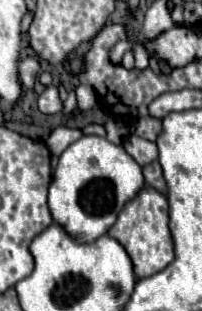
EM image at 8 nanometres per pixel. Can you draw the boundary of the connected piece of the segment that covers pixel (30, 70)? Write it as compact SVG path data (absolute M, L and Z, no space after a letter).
M33 55L23 57L21 59L21 67L19 67L19 77L21 77L23 87L25 89L33 87L37 75L39 75L39 61L37 61L37 57L33 57Z

